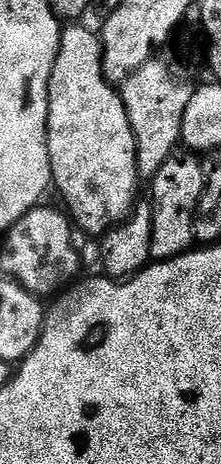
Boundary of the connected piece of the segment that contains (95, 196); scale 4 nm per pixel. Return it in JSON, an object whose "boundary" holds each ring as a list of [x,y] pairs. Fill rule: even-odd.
{"boundary":[[[69,25],[62,30],[61,44],[51,69],[47,149],[51,157],[52,186],[65,198],[69,206],[68,218],[78,232],[86,231],[89,235],[100,237],[122,223],[138,202],[137,143],[133,140],[133,130],[120,94],[101,72],[100,38],[94,32],[92,35],[87,28],[77,26],[81,25]]]}

